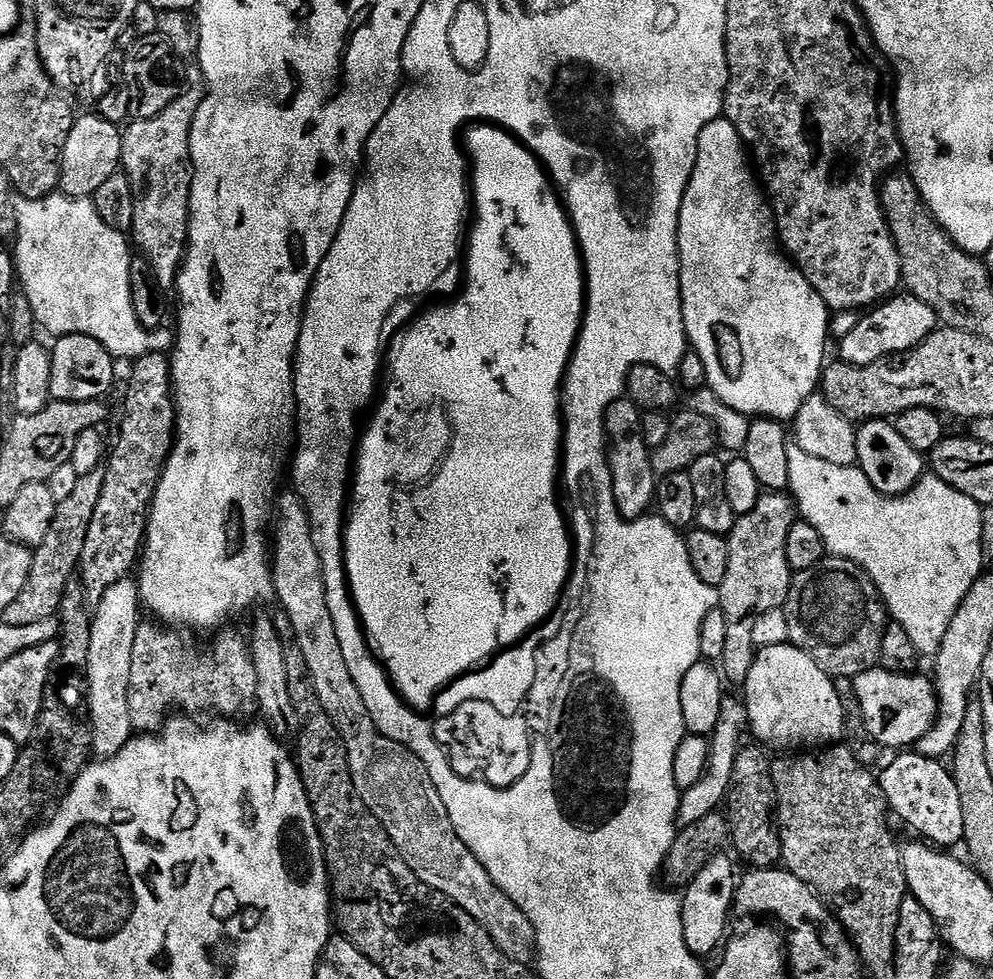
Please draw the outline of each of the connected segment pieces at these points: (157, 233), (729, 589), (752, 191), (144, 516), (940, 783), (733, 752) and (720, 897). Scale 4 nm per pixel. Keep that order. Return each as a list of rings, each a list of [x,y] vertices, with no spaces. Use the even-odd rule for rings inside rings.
[[[192,66],[188,72],[188,81],[185,84],[183,81],[174,102],[170,102],[162,114],[149,120],[132,120],[129,128],[123,129],[120,162],[133,190],[134,214],[130,240],[139,255],[152,267],[156,283],[164,290],[175,285],[176,273],[184,263],[190,176],[188,139],[196,111],[205,95],[204,75],[199,67]]]
[[[764,492],[756,499],[750,514],[739,517],[726,537],[730,566],[726,566],[726,578],[722,578],[719,588],[718,607],[726,618],[726,654],[722,661],[722,676],[729,685],[743,686],[756,660],[758,650],[752,641],[753,620],[770,610],[783,608],[788,598],[794,573],[786,562],[786,534],[790,534],[790,526],[797,519],[798,509],[791,495]]]
[[[726,118],[710,122],[702,130],[696,147],[696,161],[690,174],[690,182],[684,191],[682,206],[680,207],[680,225],[676,235],[676,247],[680,250],[680,301],[682,302],[682,314],[684,315],[684,330],[688,338],[691,351],[696,351],[700,364],[704,367],[704,376],[707,387],[726,406],[738,411],[747,418],[767,418],[781,422],[795,421],[798,410],[817,391],[825,367],[824,347],[830,341],[830,309],[822,302],[822,298],[810,286],[810,282],[800,269],[792,263],[791,259],[777,244],[776,226],[771,207],[750,167],[749,157],[740,139],[738,130]]]
[[[163,351],[151,352],[131,361],[132,373],[128,376],[128,389],[124,392],[124,417],[120,420],[120,437],[110,448],[110,455],[103,469],[102,495],[94,506],[86,546],[78,579],[84,586],[89,601],[99,602],[104,592],[119,580],[129,579],[128,572],[137,567],[144,546],[144,533],[148,529],[148,510],[156,493],[156,484],[164,463],[172,452],[176,411],[172,391],[172,362]],[[108,466],[108,468],[107,468]]]
[[[908,750],[897,756],[900,757],[878,776],[880,788],[884,792],[885,800],[888,801],[889,809],[893,813],[896,811],[920,835],[917,837],[923,838],[929,845],[939,846],[944,850],[951,849],[948,848],[951,844],[959,845],[964,838],[962,802],[958,799],[958,786],[954,786],[951,771],[939,759],[922,756],[916,750]]]
[[[725,695],[722,706],[718,710],[718,726],[708,740],[708,765],[706,770],[702,774],[702,778],[698,778],[698,782],[694,782],[694,786],[685,788],[680,793],[678,810],[674,814],[675,823],[680,828],[694,826],[694,822],[706,818],[706,814],[721,811],[728,792],[731,790],[731,776],[734,774],[735,759],[738,758],[742,747],[740,739],[744,736],[744,730],[746,734],[748,727],[747,704],[739,695]]]
[[[717,854],[710,862],[706,862],[706,866],[702,866],[702,870],[698,870],[698,878],[694,878],[694,882],[683,889],[680,902],[682,938],[693,955],[707,958],[716,947],[717,951],[725,943],[729,931],[728,915],[734,912],[737,883],[738,872],[732,869],[731,862],[724,854]]]

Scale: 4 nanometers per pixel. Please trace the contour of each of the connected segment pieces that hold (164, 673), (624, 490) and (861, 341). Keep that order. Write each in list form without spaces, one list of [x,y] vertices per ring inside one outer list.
[[[142,622],[136,628],[136,637],[134,638],[134,654],[130,654],[130,690],[128,691],[128,701],[130,702],[130,722],[133,729],[140,734],[156,734],[163,729],[166,721],[169,719],[170,713],[168,708],[185,708],[185,713],[196,714],[192,712],[221,712],[221,717],[236,718],[236,715],[243,710],[244,707],[251,705],[255,701],[255,674],[254,662],[251,660],[251,650],[249,648],[249,641],[240,632],[224,632],[228,630],[220,630],[215,633],[216,641],[213,642],[209,648],[191,648],[186,641],[180,636],[175,636],[172,632],[163,632],[161,625],[156,622]]]
[[[621,398],[614,401],[609,406],[604,415],[604,435],[606,437],[606,447],[608,450],[608,465],[610,466],[610,474],[612,475],[612,489],[614,490],[614,502],[618,506],[620,516],[624,520],[637,520],[640,516],[649,515],[651,506],[658,496],[658,477],[656,471],[652,468],[652,453],[646,446],[646,442],[642,438],[642,426],[640,425],[640,417],[642,413],[636,407],[634,402],[630,402],[627,398]]]
[[[896,294],[875,305],[867,314],[861,315],[857,319],[854,330],[850,330],[850,334],[839,337],[839,359],[846,364],[866,366],[870,362],[878,362],[898,352],[910,352],[930,333],[936,331],[937,327],[936,312],[930,310],[926,302],[907,294]]]

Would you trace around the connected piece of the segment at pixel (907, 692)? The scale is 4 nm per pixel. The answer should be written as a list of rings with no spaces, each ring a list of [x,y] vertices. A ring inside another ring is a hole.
[[[877,666],[854,677],[856,693],[854,699],[859,705],[862,728],[869,732],[884,748],[908,750],[916,746],[920,739],[936,723],[938,697],[933,681],[921,674],[899,676],[885,672]]]

